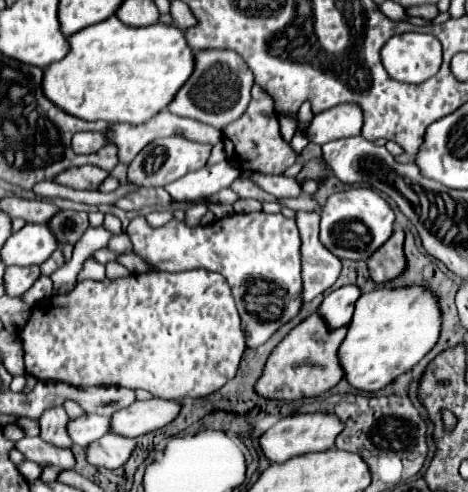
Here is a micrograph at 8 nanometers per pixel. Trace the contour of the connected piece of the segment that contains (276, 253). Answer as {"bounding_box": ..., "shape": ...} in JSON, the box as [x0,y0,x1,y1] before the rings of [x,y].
{"bounding_box":[127,213,301,347],"shape":[[[235,213],[207,227],[189,227],[175,219],[159,229],[151,227],[143,215],[137,215],[131,219],[127,235],[135,253],[153,263],[153,271],[203,267],[221,273],[233,291],[241,325],[247,333],[247,347],[263,345],[301,309],[301,237],[295,219],[287,219],[281,213]]]}

